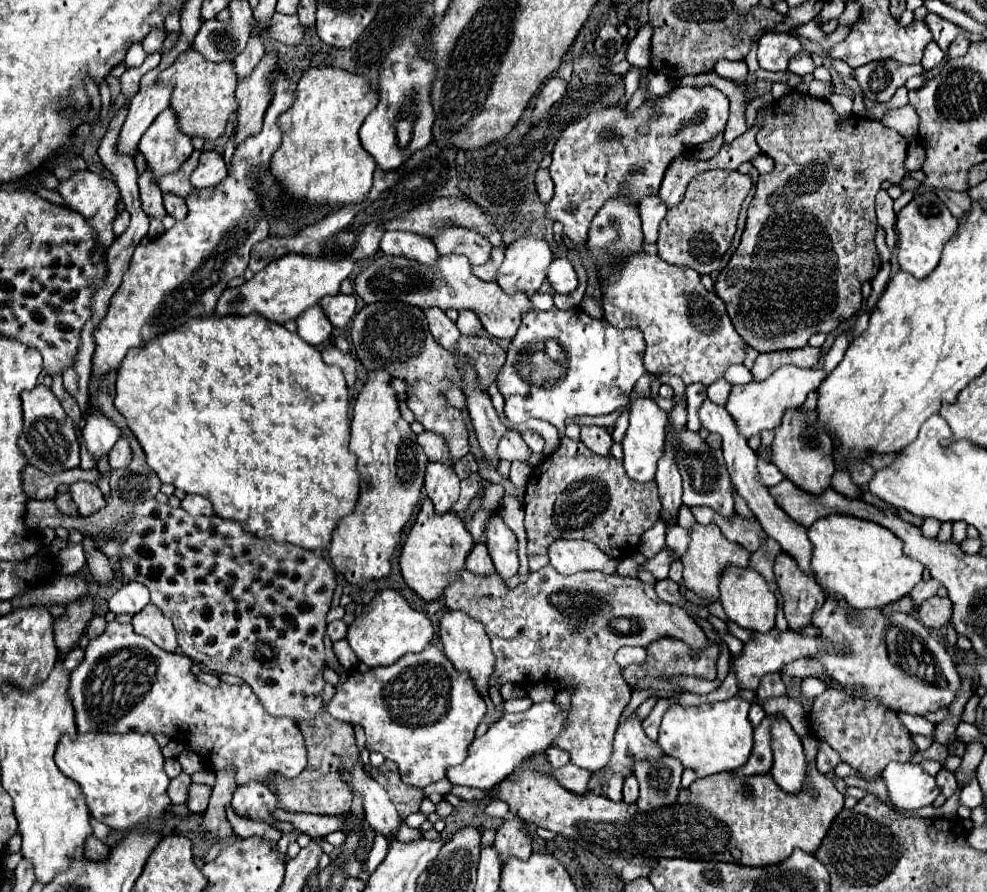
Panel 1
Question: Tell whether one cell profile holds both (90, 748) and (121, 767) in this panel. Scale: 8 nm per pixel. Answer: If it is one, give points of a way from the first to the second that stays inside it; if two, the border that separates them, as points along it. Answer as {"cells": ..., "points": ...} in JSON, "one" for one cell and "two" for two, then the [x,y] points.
{"cells":"one","points":[[104,760]]}

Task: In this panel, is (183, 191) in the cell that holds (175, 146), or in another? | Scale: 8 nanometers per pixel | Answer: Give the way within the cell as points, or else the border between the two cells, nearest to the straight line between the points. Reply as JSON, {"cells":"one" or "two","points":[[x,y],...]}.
{"cells":"two","points":[[158,183],[163,176],[178,172],[194,150]]}

